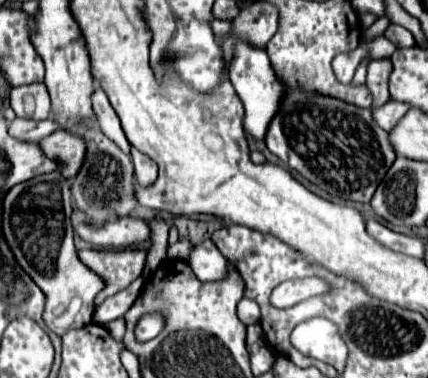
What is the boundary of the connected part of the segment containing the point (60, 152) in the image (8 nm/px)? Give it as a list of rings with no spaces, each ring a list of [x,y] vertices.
[[[57,129],[49,137],[41,139],[39,145],[43,153],[47,153],[47,157],[59,161],[59,171],[67,179],[75,177],[75,173],[79,173],[79,169],[83,167],[83,157],[87,153],[87,143],[83,141],[83,137],[67,133],[67,129]]]

